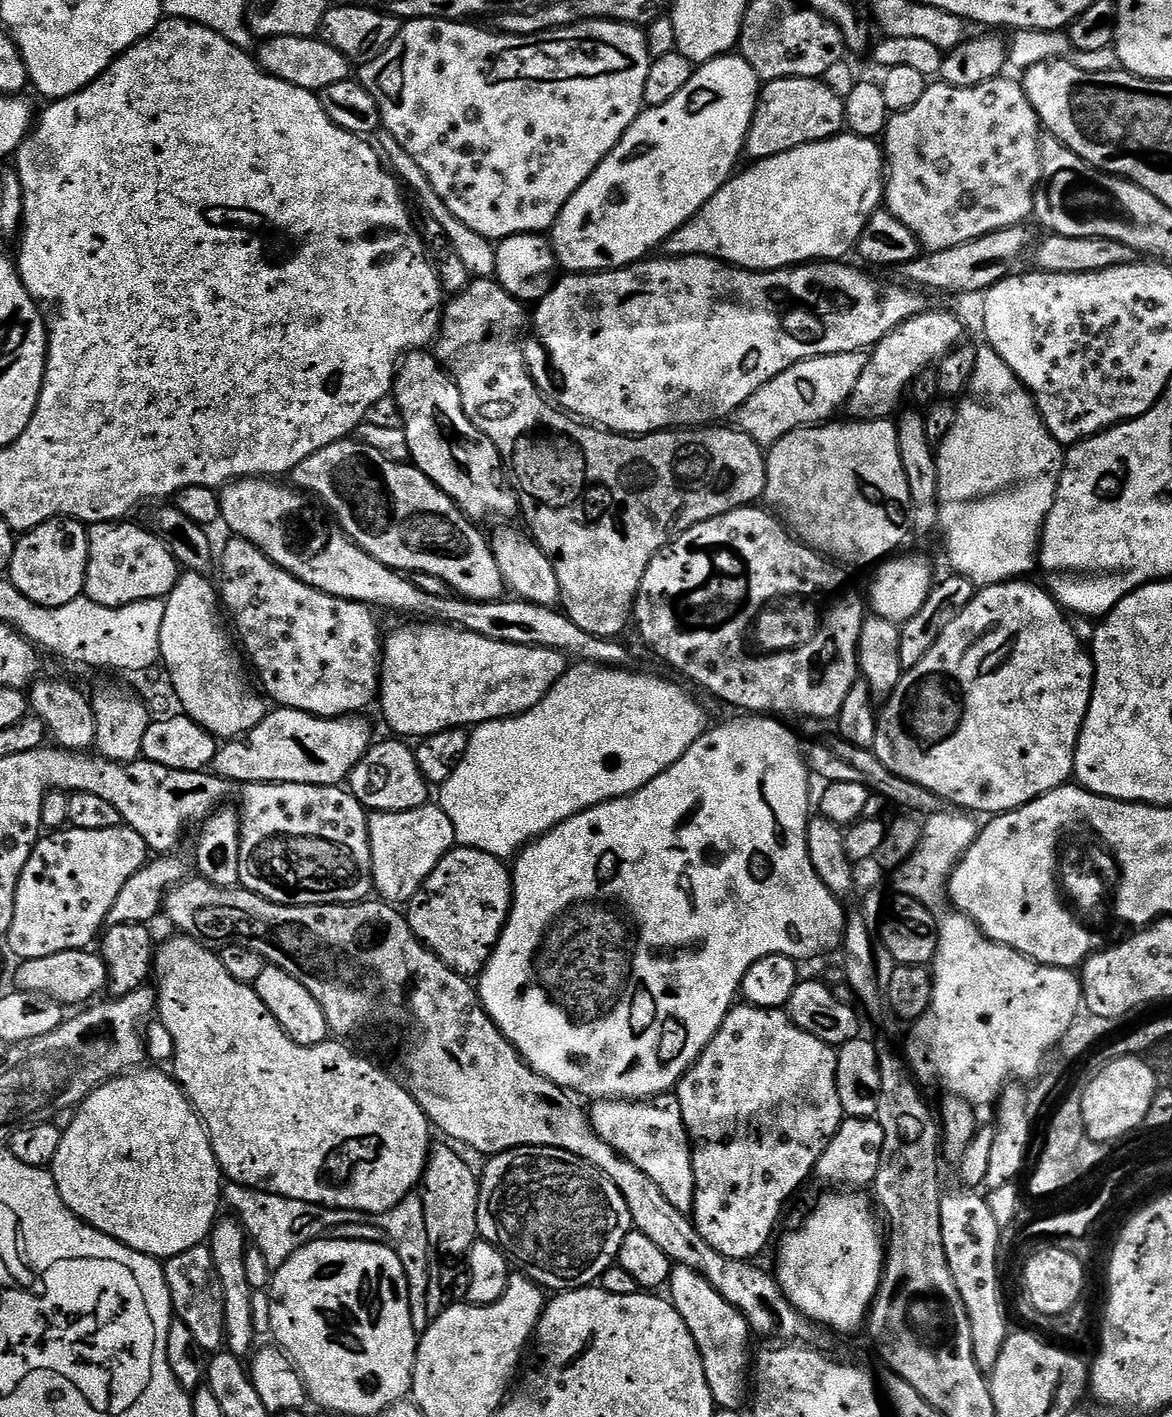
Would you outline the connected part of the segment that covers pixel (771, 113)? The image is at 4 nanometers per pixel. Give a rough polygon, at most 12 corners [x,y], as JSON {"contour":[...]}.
{"contour":[[820,78],[767,81],[746,141],[753,161],[845,131]]}

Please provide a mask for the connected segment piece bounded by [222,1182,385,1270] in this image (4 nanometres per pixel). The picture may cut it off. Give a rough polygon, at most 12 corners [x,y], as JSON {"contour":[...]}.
{"contour":[[225,1183],[222,1200],[266,1260],[302,1246],[381,1243],[353,1213]]}

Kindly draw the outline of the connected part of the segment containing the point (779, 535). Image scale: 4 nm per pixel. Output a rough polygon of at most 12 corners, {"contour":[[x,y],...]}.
{"contour":[[771,511],[650,562],[634,628],[748,714],[835,721],[866,604]]}

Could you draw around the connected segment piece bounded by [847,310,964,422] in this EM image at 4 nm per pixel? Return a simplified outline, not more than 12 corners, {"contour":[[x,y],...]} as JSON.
{"contour":[[929,310],[871,349],[847,393],[853,421],[897,415],[916,377],[961,343]]}

